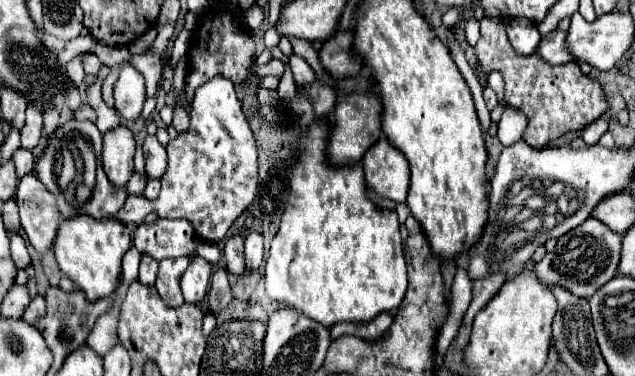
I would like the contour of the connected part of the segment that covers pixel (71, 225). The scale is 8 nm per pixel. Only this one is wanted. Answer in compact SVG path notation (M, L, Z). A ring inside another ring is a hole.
M72 215L60 223L52 251L58 267L88 295L90 301L110 295L120 277L122 255L130 247L130 231L118 219L94 219L90 215Z

